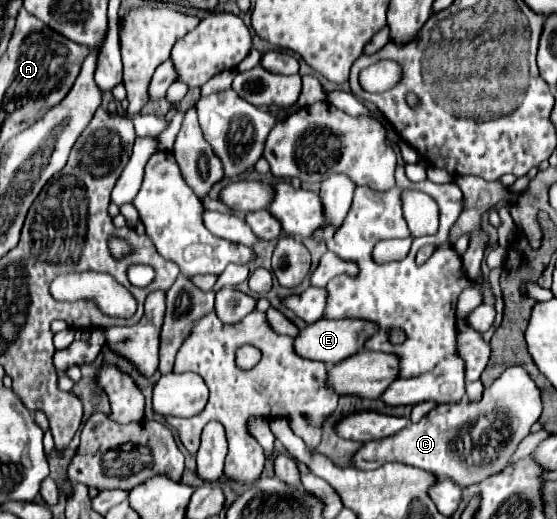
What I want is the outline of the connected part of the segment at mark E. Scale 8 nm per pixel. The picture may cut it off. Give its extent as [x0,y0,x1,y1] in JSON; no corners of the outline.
[294,320,378,364]

